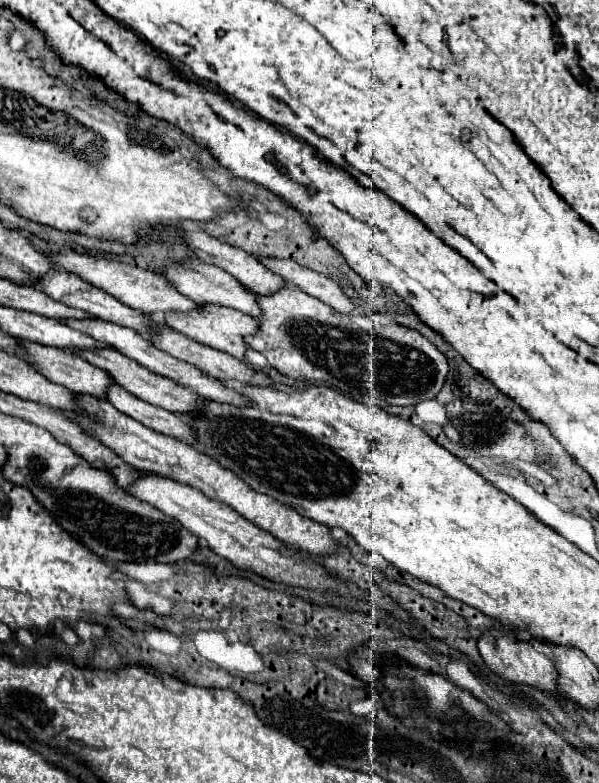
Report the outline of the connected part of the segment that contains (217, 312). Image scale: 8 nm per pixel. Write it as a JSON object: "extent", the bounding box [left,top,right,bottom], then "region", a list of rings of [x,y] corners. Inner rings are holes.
{"extent":[163,304,257,358],"region":[[[201,304],[197,310],[191,312],[167,312],[163,314],[163,320],[167,326],[171,326],[173,330],[189,336],[195,342],[201,342],[205,346],[211,346],[215,350],[227,352],[235,358],[243,358],[247,352],[247,344],[245,344],[245,336],[253,334],[257,328],[257,320],[253,316],[241,314],[233,308],[225,308],[219,304]]]}

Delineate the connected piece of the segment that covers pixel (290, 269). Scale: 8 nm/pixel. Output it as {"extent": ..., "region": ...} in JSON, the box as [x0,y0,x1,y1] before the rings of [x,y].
{"extent":[257,256,357,314],"region":[[[261,256],[257,260],[273,274],[287,280],[287,284],[301,288],[303,292],[311,294],[313,298],[319,298],[321,302],[329,304],[331,308],[335,308],[339,312],[347,312],[347,314],[357,312],[357,306],[341,292],[341,288],[339,288],[339,284],[335,284],[335,280],[321,276],[319,272],[307,270],[293,260],[281,260],[281,258],[271,258],[271,256]]]}

